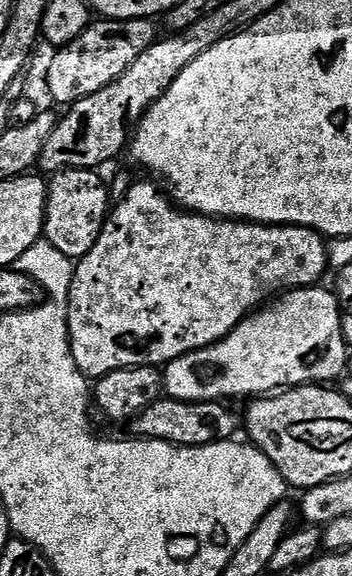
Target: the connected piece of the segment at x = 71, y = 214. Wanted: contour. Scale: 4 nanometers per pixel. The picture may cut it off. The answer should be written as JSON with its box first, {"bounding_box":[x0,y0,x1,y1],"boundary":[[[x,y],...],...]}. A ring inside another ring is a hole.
{"bounding_box":[44,169,111,261],"boundary":[[[82,169],[79,171],[59,171],[48,180],[49,196],[47,197],[47,209],[45,210],[44,242],[55,245],[59,253],[74,261],[82,259],[99,241],[99,233],[103,229],[111,210],[111,196],[106,180],[101,180],[96,170]]]}

